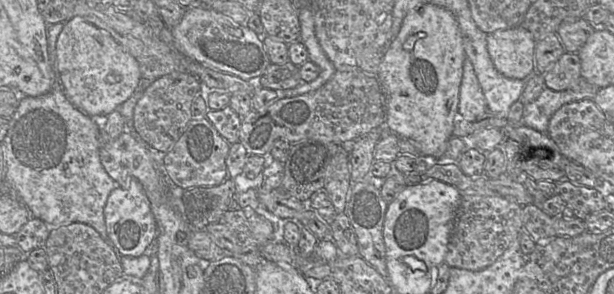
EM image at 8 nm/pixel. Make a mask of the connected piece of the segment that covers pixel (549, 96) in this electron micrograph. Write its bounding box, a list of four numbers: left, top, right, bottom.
[523,87,581,133]

